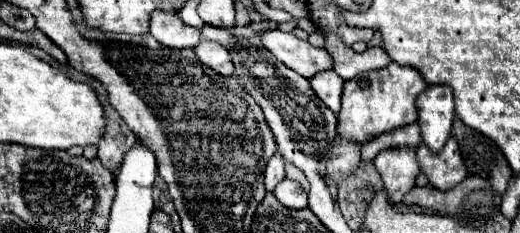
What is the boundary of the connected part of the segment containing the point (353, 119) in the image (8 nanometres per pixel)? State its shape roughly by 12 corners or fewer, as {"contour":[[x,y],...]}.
{"contour":[[389,63],[345,81],[337,137],[365,145],[419,119],[427,83]]}

